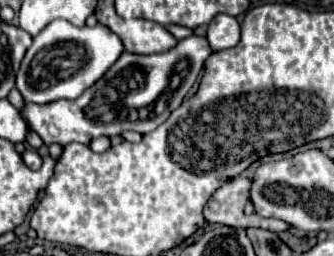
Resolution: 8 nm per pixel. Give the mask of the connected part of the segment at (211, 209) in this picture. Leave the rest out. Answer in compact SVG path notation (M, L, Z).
M234 176L226 180L224 186L220 186L212 194L212 198L206 202L204 218L210 224L224 224L224 226L234 226L234 228L256 226L256 228L264 228L270 232L284 232L292 228L284 220L246 216L244 204L248 202L248 188L250 188L250 180L244 176Z

